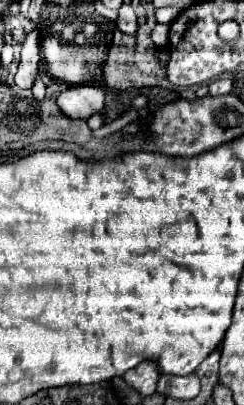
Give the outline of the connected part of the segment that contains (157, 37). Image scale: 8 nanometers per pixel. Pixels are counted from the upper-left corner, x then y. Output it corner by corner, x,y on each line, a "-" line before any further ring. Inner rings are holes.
159,24
154,27
154,44
158,47
164,46
169,42
169,26

